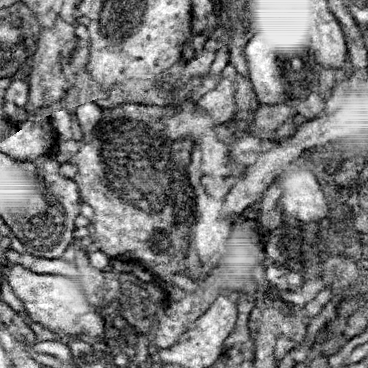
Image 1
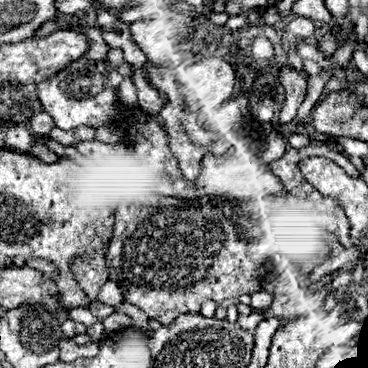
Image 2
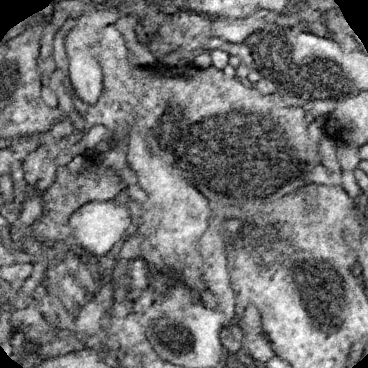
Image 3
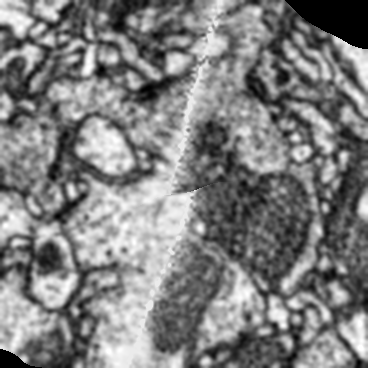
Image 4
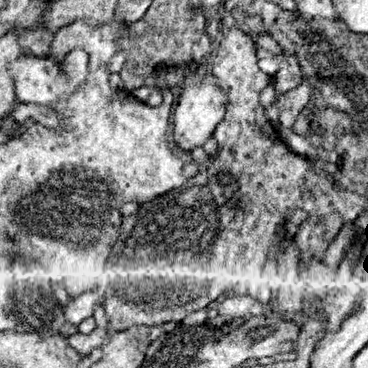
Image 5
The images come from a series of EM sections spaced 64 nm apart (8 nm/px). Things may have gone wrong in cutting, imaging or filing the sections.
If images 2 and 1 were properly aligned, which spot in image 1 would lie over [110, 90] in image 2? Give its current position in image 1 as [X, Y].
[290, 89]

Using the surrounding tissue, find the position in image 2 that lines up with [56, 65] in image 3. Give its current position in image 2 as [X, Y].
[355, 161]

